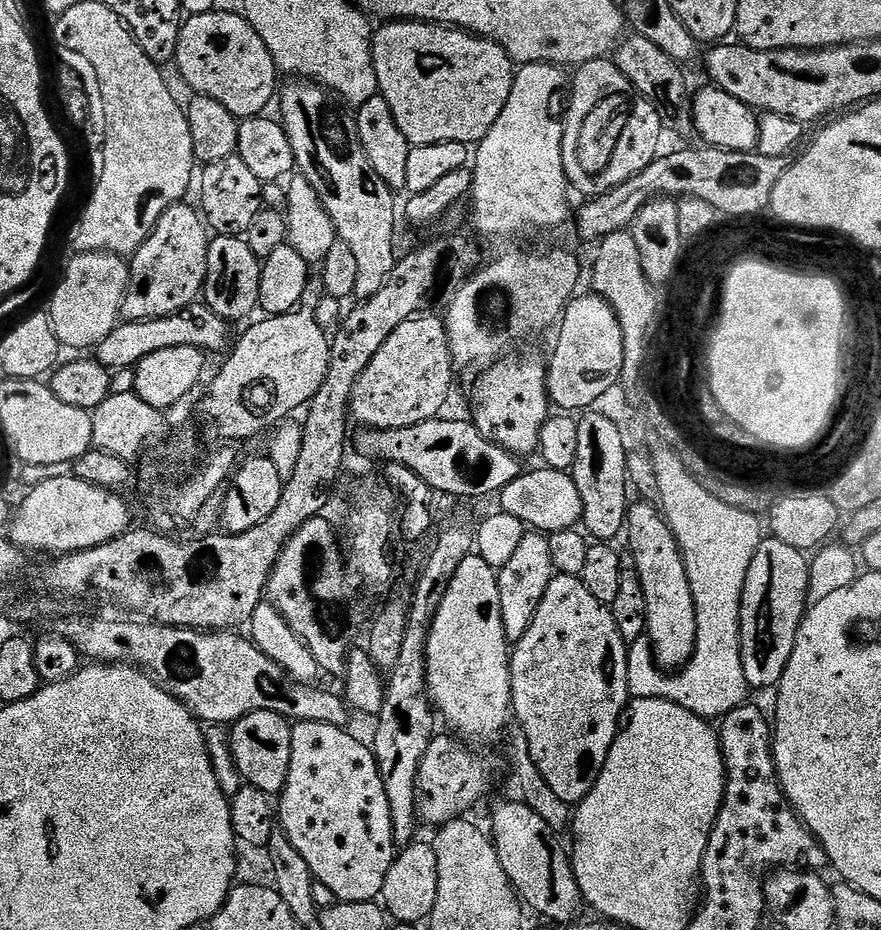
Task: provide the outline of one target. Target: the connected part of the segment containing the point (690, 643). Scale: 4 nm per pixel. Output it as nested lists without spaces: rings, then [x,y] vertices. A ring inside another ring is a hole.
[[[640,500],[629,503],[626,521],[626,550],[634,558],[634,566],[638,570],[638,582],[642,582],[642,590],[646,594],[646,639],[652,645],[652,655],[657,664],[664,670],[679,670],[687,664],[692,652],[696,649],[696,607],[690,590],[690,582],[684,565],[684,555],[680,552],[678,542],[670,530],[664,513],[655,503],[647,504]]]

